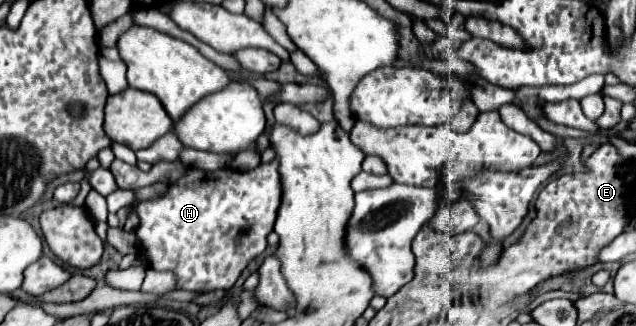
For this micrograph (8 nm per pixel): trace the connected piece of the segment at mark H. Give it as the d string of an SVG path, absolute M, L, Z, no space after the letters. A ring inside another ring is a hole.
M269 161L269 163L261 163L259 167L251 169L251 171L233 171L233 169L219 169L215 173L205 173L199 169L189 169L177 183L173 183L165 195L151 199L151 201L141 201L135 205L135 211L139 215L139 227L137 227L137 237L143 245L143 253L149 259L149 265L157 271L173 271L177 275L177 287L179 289L187 289L187 291L215 291L215 289L231 289L237 281L237 277L241 275L241 271L249 265L251 259L255 259L257 255L261 255L267 247L267 235L273 231L273 223L277 217L277 209L281 205L281 185L279 185L279 161Z

